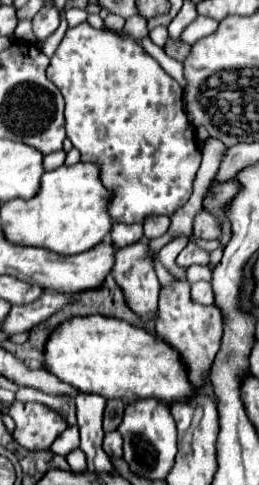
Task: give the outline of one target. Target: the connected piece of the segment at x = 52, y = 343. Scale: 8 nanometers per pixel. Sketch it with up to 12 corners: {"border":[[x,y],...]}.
{"border":[[76,316],[46,368],[124,404],[194,394],[178,350],[144,328]]}

